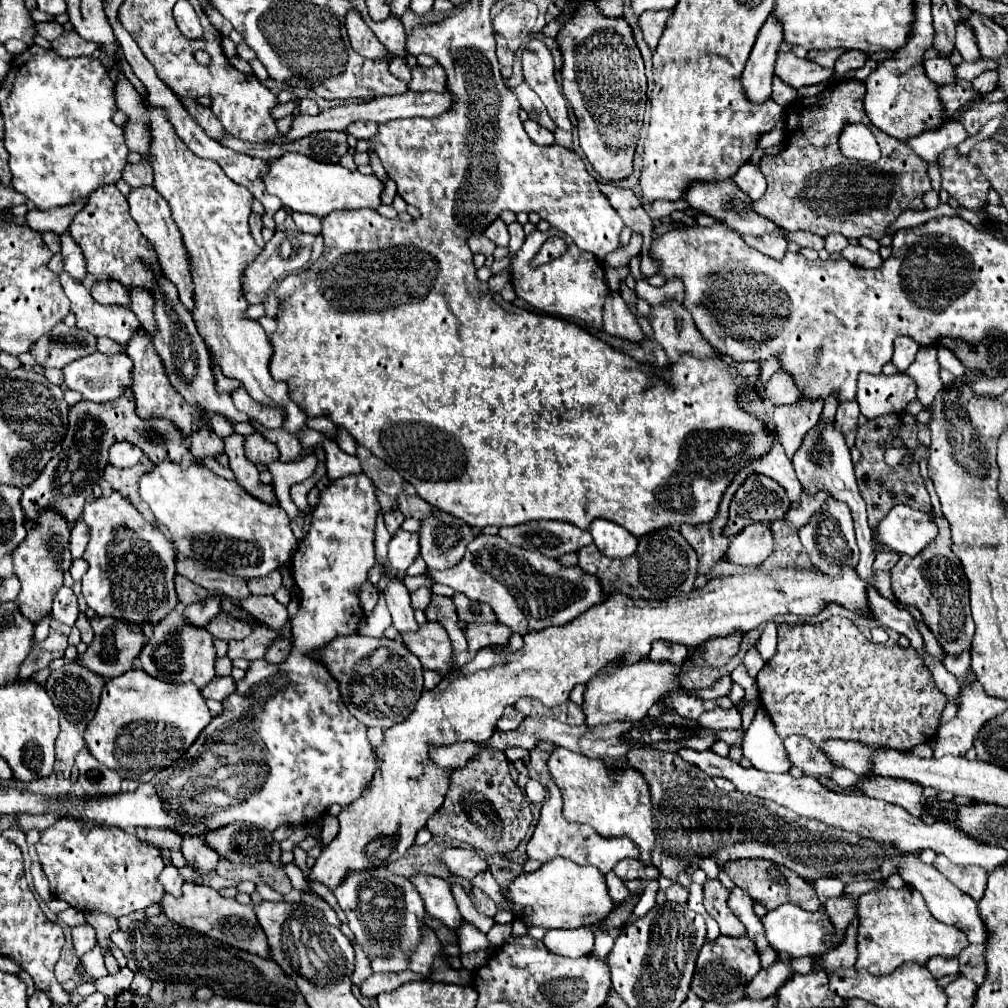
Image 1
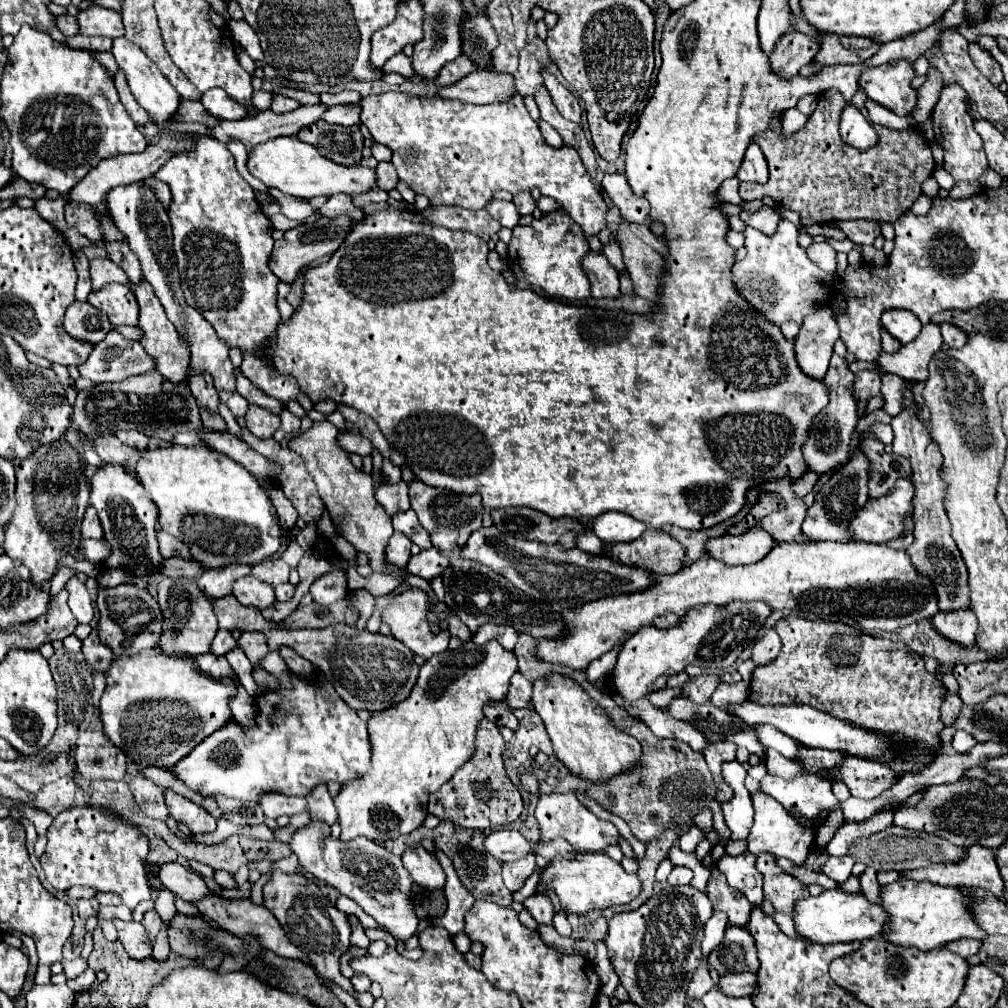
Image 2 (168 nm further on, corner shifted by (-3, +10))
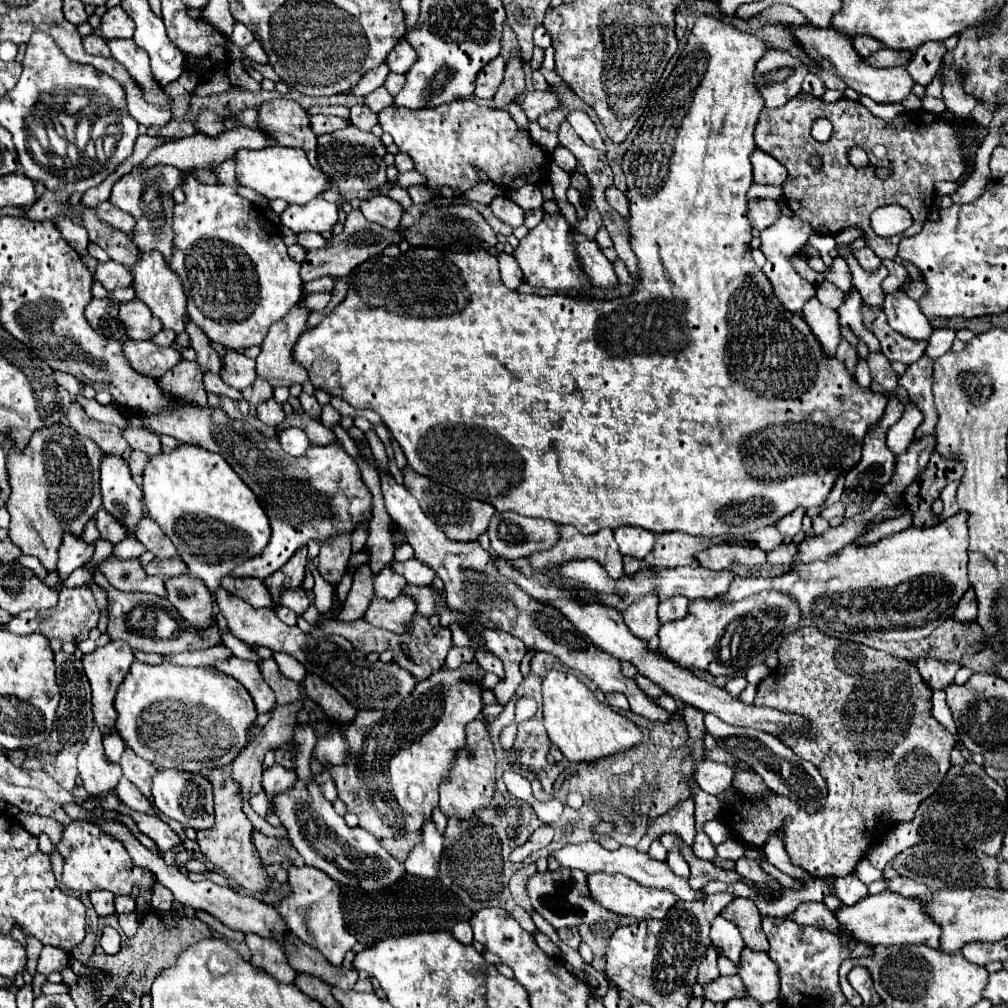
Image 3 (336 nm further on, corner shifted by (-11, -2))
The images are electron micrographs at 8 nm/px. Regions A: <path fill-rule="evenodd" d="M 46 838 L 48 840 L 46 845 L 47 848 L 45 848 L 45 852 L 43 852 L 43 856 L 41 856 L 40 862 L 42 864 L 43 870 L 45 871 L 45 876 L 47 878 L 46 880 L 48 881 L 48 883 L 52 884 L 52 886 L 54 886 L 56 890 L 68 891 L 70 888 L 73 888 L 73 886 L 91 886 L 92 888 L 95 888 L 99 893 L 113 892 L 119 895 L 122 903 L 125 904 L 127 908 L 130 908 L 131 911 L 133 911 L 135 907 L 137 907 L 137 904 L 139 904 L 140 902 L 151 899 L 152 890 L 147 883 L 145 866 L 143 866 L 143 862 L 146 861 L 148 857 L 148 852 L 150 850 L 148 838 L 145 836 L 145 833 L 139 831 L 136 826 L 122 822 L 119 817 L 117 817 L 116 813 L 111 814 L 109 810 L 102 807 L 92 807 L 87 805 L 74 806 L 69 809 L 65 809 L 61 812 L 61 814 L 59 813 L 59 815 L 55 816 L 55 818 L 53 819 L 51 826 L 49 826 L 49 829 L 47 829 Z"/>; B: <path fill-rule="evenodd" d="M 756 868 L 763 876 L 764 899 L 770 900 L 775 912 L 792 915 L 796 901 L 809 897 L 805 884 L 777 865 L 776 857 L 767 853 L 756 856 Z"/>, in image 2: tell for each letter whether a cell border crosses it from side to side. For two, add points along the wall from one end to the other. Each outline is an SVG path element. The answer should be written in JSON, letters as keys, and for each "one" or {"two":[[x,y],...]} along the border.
{"A":"one","B":"one"}

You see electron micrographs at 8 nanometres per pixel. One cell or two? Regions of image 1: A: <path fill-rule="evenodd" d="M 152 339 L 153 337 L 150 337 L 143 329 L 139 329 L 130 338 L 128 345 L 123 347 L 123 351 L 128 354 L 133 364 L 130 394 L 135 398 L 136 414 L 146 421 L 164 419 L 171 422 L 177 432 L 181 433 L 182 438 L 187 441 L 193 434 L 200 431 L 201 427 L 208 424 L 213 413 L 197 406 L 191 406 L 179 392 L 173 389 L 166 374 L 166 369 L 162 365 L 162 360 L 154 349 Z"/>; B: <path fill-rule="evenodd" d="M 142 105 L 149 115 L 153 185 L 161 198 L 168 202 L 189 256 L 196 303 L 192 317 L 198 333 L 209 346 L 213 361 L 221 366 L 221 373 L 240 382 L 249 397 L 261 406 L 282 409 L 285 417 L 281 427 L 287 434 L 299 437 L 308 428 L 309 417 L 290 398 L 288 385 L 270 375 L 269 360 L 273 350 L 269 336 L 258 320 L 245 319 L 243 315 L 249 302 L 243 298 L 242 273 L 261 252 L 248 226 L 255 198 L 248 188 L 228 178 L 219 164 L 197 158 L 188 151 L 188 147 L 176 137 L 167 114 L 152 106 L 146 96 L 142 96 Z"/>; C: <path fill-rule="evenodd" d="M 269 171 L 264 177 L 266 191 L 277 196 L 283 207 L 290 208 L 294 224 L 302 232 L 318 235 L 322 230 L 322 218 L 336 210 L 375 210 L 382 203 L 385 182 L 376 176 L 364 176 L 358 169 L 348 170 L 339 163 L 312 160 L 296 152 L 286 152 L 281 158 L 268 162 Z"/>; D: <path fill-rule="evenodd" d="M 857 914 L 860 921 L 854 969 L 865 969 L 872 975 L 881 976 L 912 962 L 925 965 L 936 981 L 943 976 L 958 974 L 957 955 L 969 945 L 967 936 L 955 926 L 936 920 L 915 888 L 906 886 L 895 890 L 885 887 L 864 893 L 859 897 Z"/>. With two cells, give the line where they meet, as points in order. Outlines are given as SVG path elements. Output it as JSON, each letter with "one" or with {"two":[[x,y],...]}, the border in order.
{"A":"one","B":"one","C":{"two":[[294,213],[305,213],[321,218]]},"D":{"two":[[956,957],[932,956],[924,964]]}}

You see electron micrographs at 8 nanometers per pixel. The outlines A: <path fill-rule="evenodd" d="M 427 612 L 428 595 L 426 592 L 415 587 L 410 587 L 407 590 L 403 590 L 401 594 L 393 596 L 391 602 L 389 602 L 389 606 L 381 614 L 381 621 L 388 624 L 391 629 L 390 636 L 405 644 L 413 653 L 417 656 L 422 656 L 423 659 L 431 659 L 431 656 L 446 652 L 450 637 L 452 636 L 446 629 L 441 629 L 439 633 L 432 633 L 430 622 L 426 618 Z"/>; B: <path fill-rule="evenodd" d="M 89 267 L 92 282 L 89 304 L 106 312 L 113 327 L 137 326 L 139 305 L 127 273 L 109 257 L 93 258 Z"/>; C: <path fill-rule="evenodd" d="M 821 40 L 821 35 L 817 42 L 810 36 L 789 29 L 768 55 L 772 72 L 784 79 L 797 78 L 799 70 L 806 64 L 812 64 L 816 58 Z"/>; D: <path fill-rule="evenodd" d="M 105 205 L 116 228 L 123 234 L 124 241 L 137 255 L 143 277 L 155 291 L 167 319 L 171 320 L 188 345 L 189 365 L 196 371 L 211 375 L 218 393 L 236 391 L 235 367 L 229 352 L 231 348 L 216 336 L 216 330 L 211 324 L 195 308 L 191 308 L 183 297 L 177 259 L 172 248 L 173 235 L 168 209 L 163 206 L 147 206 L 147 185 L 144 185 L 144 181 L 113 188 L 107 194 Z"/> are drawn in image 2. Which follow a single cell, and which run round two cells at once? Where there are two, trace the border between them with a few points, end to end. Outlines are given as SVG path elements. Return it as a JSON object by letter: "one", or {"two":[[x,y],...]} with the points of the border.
{"A":"one","B":{"two":[[129,285],[111,282],[92,290]]},"C":"one","D":"one"}

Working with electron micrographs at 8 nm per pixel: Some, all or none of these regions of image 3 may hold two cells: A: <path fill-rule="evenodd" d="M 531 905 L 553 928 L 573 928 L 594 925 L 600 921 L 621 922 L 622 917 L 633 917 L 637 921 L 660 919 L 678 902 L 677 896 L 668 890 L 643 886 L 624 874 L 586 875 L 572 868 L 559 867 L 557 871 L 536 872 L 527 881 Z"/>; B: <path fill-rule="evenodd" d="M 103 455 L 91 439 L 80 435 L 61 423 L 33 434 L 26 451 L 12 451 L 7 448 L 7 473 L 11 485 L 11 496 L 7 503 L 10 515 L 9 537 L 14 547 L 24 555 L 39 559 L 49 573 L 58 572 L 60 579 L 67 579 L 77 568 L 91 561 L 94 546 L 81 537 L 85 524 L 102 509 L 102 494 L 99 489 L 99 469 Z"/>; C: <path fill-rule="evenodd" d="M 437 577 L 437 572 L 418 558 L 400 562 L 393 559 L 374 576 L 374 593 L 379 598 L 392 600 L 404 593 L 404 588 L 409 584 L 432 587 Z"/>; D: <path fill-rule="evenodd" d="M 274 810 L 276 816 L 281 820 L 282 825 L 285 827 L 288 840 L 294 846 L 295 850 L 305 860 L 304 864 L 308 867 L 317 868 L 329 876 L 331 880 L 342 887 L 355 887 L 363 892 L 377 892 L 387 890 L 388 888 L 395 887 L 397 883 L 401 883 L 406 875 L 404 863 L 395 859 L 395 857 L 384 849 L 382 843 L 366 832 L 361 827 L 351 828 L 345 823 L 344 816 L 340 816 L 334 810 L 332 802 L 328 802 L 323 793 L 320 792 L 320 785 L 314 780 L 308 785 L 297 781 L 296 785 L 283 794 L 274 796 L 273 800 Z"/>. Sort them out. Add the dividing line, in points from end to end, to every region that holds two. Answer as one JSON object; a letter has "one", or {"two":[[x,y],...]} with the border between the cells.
{"A":{"two":[[587,875],[587,894],[603,908],[621,917]]},"B":{"two":[[80,537],[70,532],[67,532],[62,537],[58,547],[56,566],[58,571]]},"C":{"two":[[391,563],[390,565],[402,575],[408,584]]},"D":"one"}

